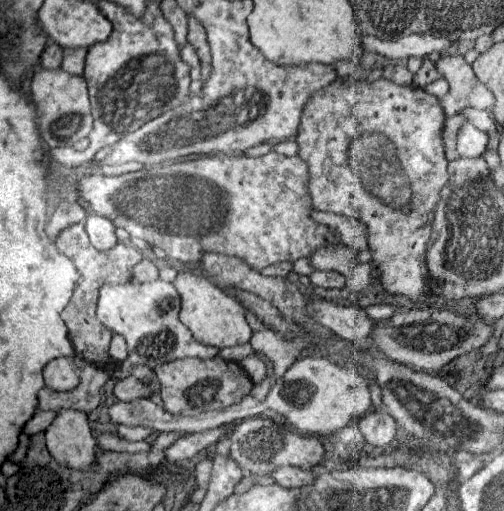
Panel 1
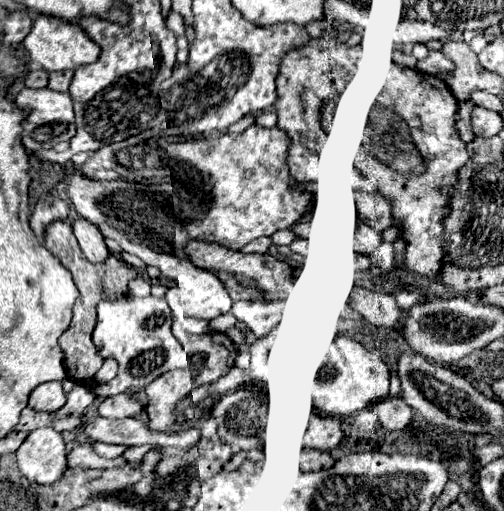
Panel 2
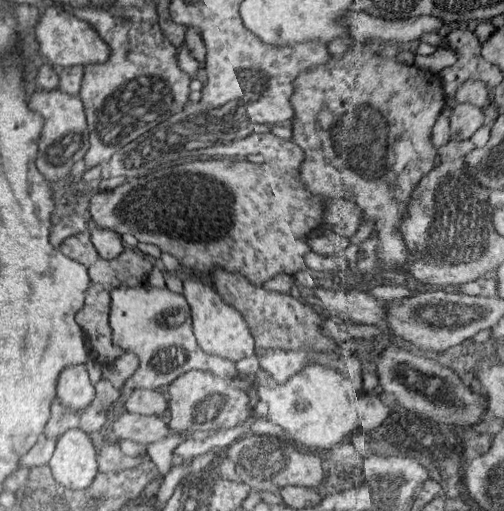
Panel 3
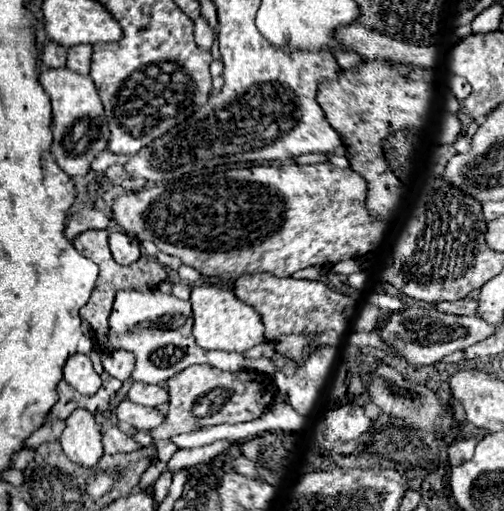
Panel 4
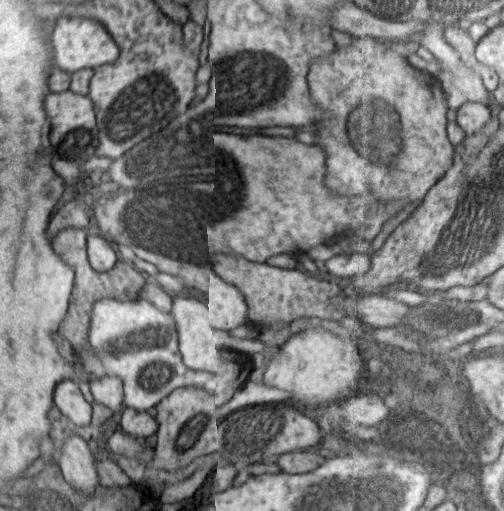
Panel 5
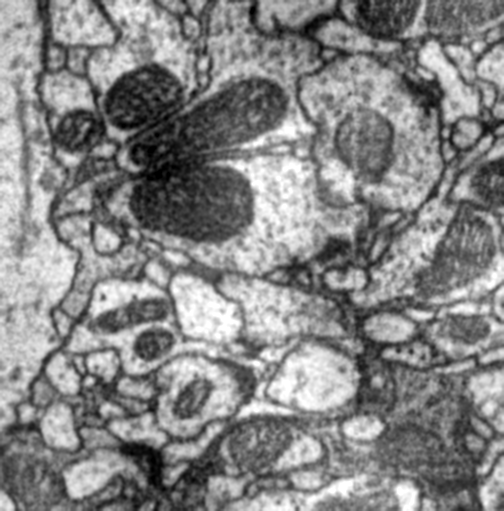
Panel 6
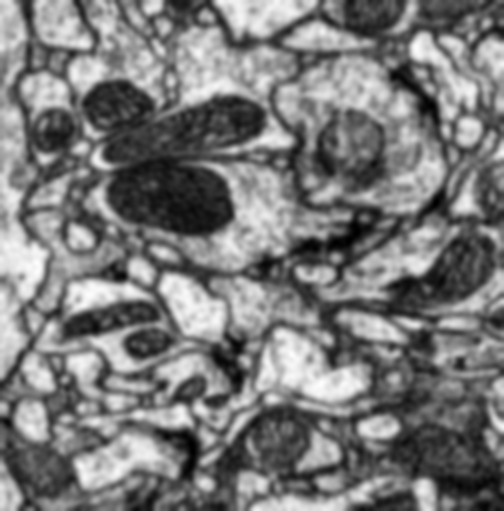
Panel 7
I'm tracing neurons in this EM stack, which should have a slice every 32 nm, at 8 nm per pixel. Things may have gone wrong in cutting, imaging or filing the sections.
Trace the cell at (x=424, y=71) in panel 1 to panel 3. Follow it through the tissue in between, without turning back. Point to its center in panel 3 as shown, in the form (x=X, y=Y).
(x=442, y=59)

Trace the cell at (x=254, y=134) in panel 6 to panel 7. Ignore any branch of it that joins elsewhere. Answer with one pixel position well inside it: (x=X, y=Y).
(x=223, y=117)

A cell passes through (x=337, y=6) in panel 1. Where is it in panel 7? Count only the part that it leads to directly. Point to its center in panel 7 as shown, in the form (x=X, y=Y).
(x=266, y=1)

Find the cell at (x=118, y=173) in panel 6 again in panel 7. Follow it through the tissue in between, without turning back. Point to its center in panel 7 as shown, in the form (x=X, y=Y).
(x=52, y=193)

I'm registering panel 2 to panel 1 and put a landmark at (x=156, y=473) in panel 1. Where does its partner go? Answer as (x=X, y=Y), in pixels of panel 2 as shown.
(x=139, y=489)

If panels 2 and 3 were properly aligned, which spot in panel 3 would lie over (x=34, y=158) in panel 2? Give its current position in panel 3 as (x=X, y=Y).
(x=50, y=184)

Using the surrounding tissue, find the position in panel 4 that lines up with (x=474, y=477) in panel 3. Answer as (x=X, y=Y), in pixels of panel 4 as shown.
(x=455, y=484)

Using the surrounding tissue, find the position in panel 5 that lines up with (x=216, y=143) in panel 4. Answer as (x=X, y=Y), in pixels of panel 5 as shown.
(x=182, y=153)

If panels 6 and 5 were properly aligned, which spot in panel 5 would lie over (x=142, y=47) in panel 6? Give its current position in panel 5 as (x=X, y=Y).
(x=144, y=58)

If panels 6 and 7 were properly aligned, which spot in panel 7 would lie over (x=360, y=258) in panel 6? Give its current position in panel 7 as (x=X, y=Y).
(x=330, y=257)

